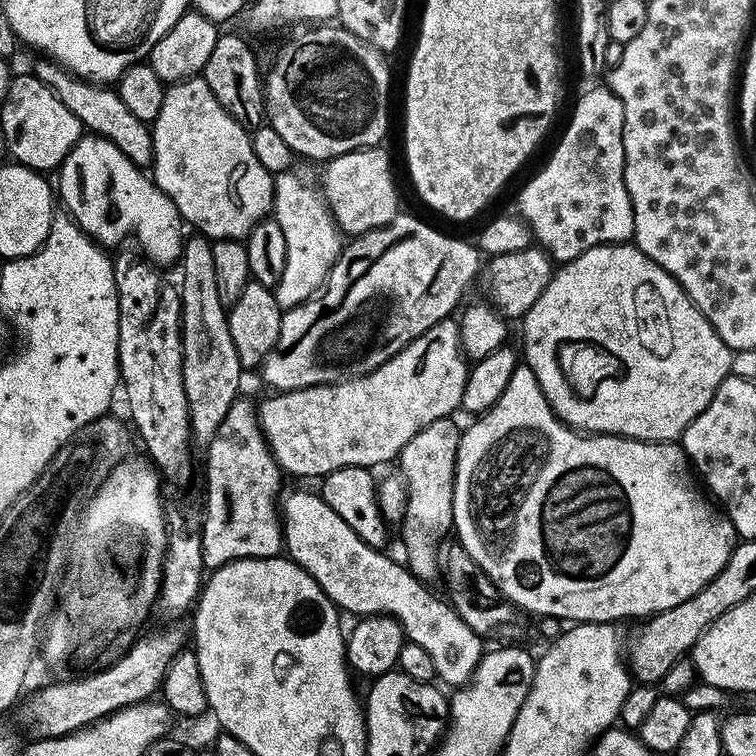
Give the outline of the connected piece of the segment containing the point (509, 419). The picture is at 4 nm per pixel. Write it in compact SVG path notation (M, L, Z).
M525 364L517 365L510 382L507 383L506 390L503 391L495 406L488 408L486 412L473 420L476 421L468 428L466 426L461 433L456 459L455 490L457 492L460 492L460 484L468 484L468 472L472 472L472 464L476 464L476 456L480 456L484 448L488 448L488 440L492 440L492 428L504 428L504 424L508 424L508 428L516 428L520 420L536 420L532 428L544 428L544 432L548 432L548 440L552 440L552 428L562 428L566 425L563 420L557 418L556 412L546 402L534 372Z

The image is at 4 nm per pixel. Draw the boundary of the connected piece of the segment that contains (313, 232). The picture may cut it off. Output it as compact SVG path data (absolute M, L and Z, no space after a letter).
M295 170L275 177L272 212L286 238L286 270L282 270L282 278L276 283L274 291L278 306L287 310L312 299L323 289L341 254L342 233L328 211L321 189L317 185L315 188Z

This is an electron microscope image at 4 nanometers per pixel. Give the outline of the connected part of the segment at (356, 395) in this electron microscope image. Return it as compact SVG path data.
M449 318L426 330L426 334L366 376L275 393L274 397L259 403L257 419L272 456L287 475L323 478L342 468L371 469L382 462L395 461L410 438L430 426L430 422L449 419L452 411L460 408L469 379L470 364L460 342L460 325Z

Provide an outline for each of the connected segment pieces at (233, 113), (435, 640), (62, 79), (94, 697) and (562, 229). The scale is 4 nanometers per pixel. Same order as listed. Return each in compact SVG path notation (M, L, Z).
M217 35L210 62L206 62L202 75L210 90L214 90L214 98L222 102L226 114L230 114L230 118L234 118L243 128L255 130L265 123L262 68L260 72L251 46L242 37Z
M292 492L288 497L286 496L282 500L282 527L287 555L295 564L312 575L314 582L322 586L324 593L333 600L341 613L351 614L356 618L379 614L394 618L399 621L405 637L428 652L434 675L439 681L441 679L450 685L450 688L463 687L467 684L475 672L477 662L483 656L484 640L462 621L451 603L430 592L425 581L419 576L413 576L401 561L400 565L398 561L391 560L386 554L387 551L372 548L365 540L358 538L358 534L354 534L354 530L350 530L350 526L346 526L346 522L342 522L340 515L324 501L323 495L316 493L315 496L312 492Z
M40 58L34 68L34 74L49 90L56 95L58 102L78 118L78 122L89 133L106 138L130 158L138 166L151 165L154 158L154 142L152 141L152 129L145 121L134 118L126 102L122 102L119 91L110 89L100 82L83 79L63 68L55 60Z
M168 628L165 632L158 633L153 640L142 641L140 648L133 650L132 656L122 657L117 664L112 664L109 668L94 673L93 676L86 676L82 680L72 680L69 684L46 685L41 692L34 693L28 701L25 699L19 705L19 708L21 707L20 724L29 732L29 737L38 740L51 740L53 736L69 736L71 732L89 727L95 724L97 720L103 720L105 716L111 716L119 708L125 708L131 704L140 704L144 700L151 700L161 691L164 675L170 666L170 662L174 662L177 654L185 651L185 648L183 630Z
M611 87L592 88L589 92L584 92L576 100L576 105L572 108L572 117L568 120L568 125L564 128L564 133L560 136L560 141L556 144L556 149L552 152L552 157L544 164L541 172L536 172L524 184L524 189L520 192L520 212L519 219L528 225L531 239L535 241L539 247L551 256L553 261L567 262L578 258L578 254L582 254L586 250L590 250L599 244L623 244L632 240L632 231L634 230L634 210L632 203L628 197L626 190L626 182L624 181L624 123L626 122L626 114L622 102L612 93Z

